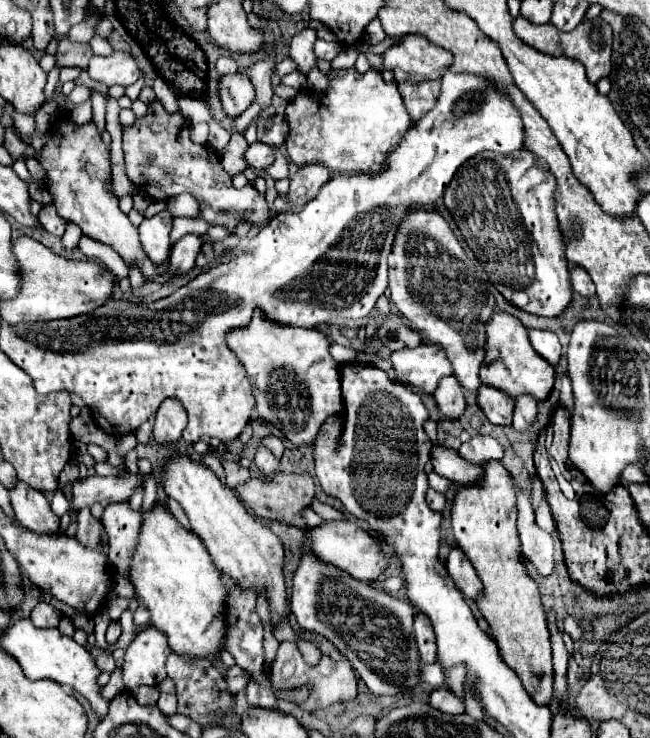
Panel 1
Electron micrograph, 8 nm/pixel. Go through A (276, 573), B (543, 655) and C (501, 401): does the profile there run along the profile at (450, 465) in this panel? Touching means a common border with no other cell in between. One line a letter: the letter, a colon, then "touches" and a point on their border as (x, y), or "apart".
A: apart
B: touches (476, 484)
C: apart

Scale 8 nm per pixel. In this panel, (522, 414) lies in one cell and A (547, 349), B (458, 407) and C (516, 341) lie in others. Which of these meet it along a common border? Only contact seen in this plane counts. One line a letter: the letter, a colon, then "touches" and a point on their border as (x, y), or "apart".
A: apart
B: apart
C: touches (529, 397)

